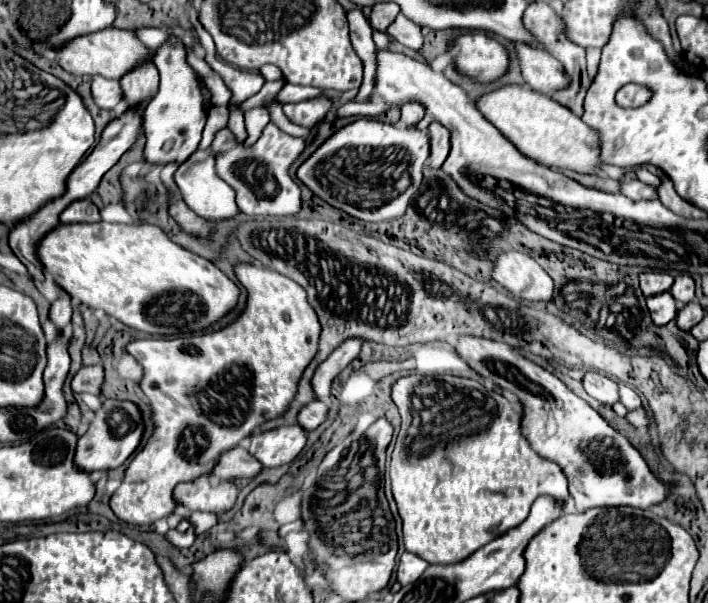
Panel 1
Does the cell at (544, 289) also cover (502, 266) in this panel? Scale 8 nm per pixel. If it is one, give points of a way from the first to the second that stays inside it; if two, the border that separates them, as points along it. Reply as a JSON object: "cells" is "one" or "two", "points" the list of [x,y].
{"cells":"one","points":[[537,275]]}

